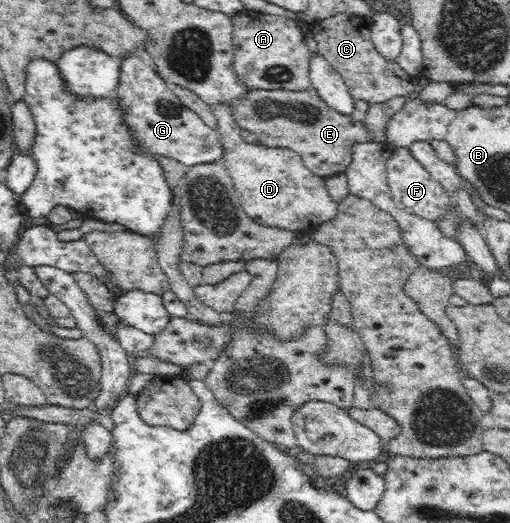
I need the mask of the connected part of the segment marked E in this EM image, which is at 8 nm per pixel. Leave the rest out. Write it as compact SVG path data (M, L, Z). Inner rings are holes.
M314 88L302 92L251 89L234 102L234 112L240 128L250 130L260 144L299 153L305 166L323 178L344 174L352 161L350 146L371 141L369 129L363 123L333 110Z

